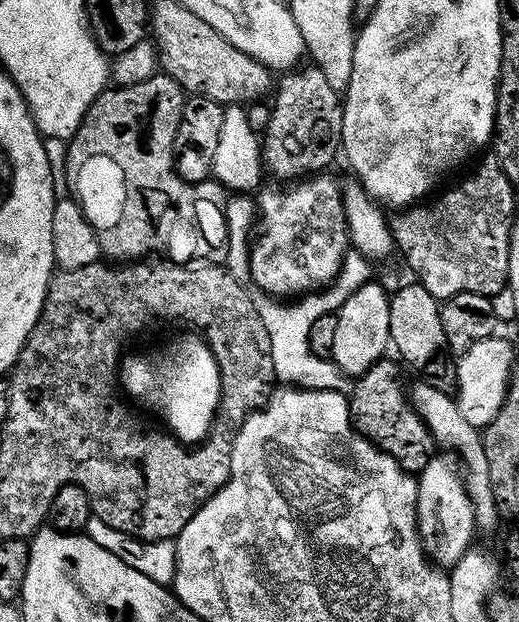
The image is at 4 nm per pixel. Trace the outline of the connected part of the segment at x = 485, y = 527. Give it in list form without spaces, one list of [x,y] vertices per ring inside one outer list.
[[[430,381],[418,382],[422,383],[416,384],[415,387],[411,386],[408,391],[414,410],[426,423],[439,448],[458,447],[459,453],[462,454],[462,463],[466,466],[464,482],[468,497],[474,506],[474,526],[479,532],[490,531],[497,525],[498,519],[500,520],[500,512],[494,501],[492,485],[488,481],[488,461],[484,457],[481,434],[472,425],[468,425],[468,421],[464,421],[464,417],[458,412],[457,402],[451,396],[449,399],[438,385]]]

